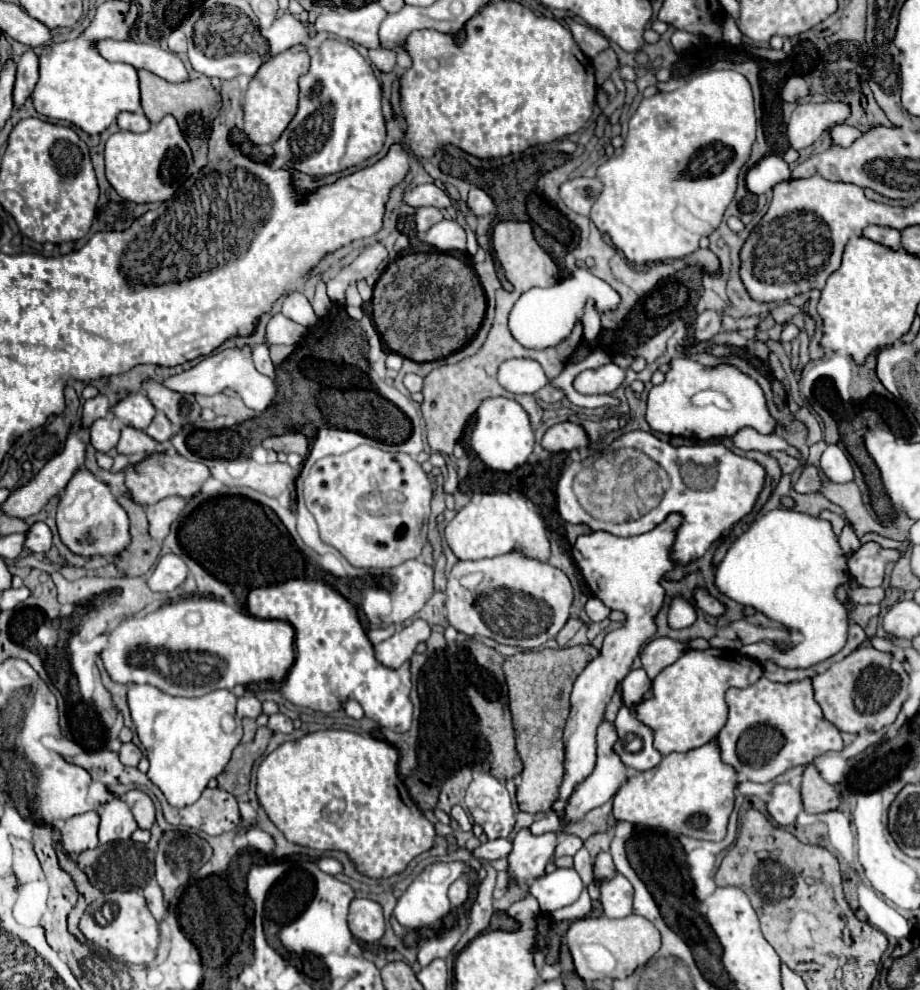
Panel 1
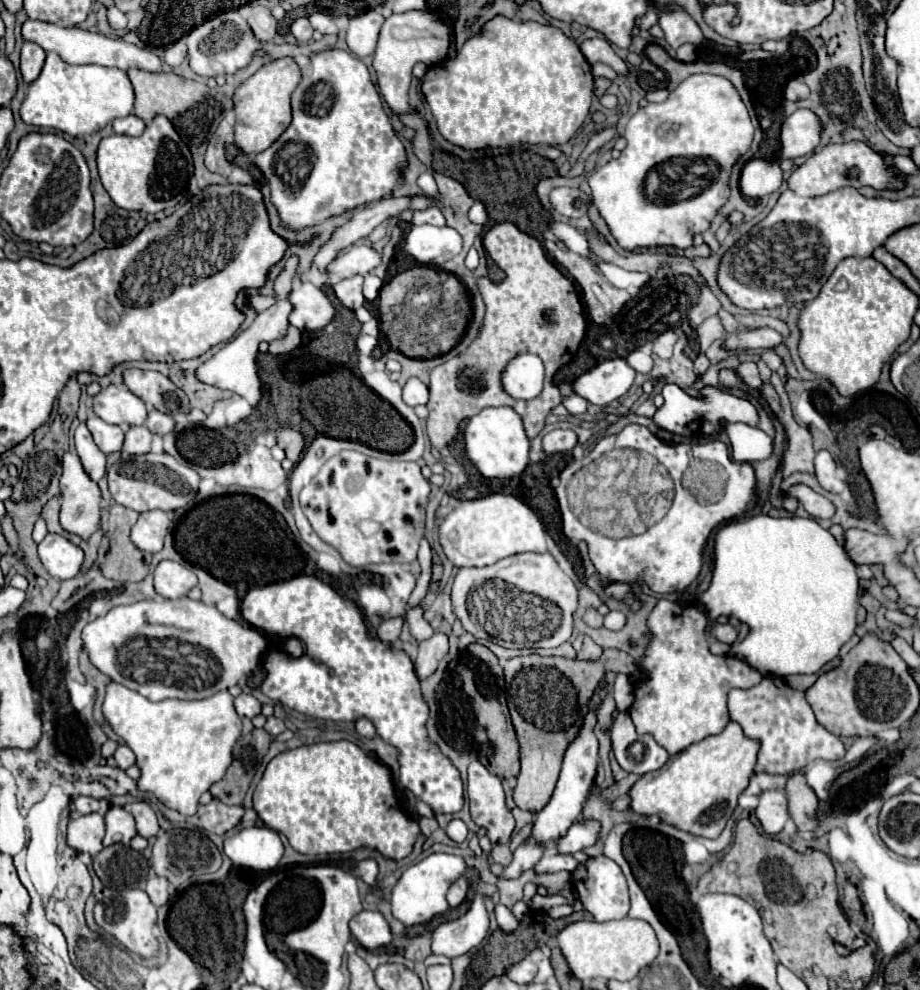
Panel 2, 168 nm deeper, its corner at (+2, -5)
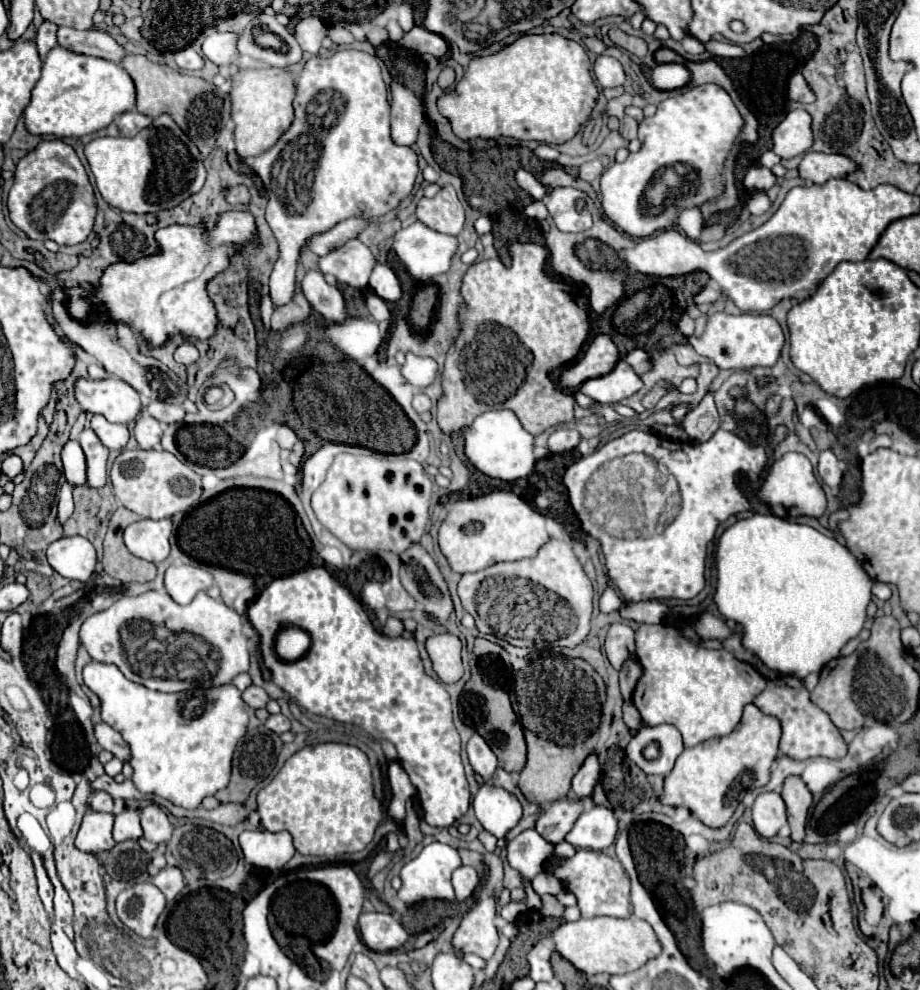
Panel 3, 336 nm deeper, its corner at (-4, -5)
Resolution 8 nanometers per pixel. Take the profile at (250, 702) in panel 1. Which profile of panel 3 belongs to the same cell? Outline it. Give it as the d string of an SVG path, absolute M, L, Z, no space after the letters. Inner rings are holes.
M249 686L249 688L243 692L243 700L245 700L245 704L247 704L249 708L257 710L257 708L265 708L265 706L267 706L269 696L267 696L267 692L265 692L263 688L259 688L259 686Z

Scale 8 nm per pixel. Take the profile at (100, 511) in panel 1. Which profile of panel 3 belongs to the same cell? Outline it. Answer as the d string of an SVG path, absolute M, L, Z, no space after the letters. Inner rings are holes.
M69 440L63 446L61 458L63 458L63 468L65 468L63 474L65 474L67 482L73 486L85 486L87 484L87 466L85 466L85 454L83 454L79 442Z

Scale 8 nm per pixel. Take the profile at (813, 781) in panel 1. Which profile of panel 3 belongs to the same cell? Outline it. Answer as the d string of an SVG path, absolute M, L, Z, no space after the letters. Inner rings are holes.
M789 776L785 780L781 796L787 804L787 820L791 826L791 838L795 842L803 842L807 814L809 814L809 808L813 804L813 796L811 796L807 784L799 776Z

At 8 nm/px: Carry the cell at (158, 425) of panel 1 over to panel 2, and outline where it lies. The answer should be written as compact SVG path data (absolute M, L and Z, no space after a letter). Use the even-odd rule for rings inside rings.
M149 410L149 416L145 420L145 426L155 434L169 434L175 428L175 420L169 414L163 414L159 410Z

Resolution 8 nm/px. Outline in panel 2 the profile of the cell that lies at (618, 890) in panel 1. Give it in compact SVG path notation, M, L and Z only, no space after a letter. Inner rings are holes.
M593 856L587 858L585 862L577 864L577 868L571 872L571 882L573 890L583 904L583 910L587 910L593 920L597 922L607 922L607 920L619 920L625 918L629 912L629 890L623 872L611 858L607 856Z

